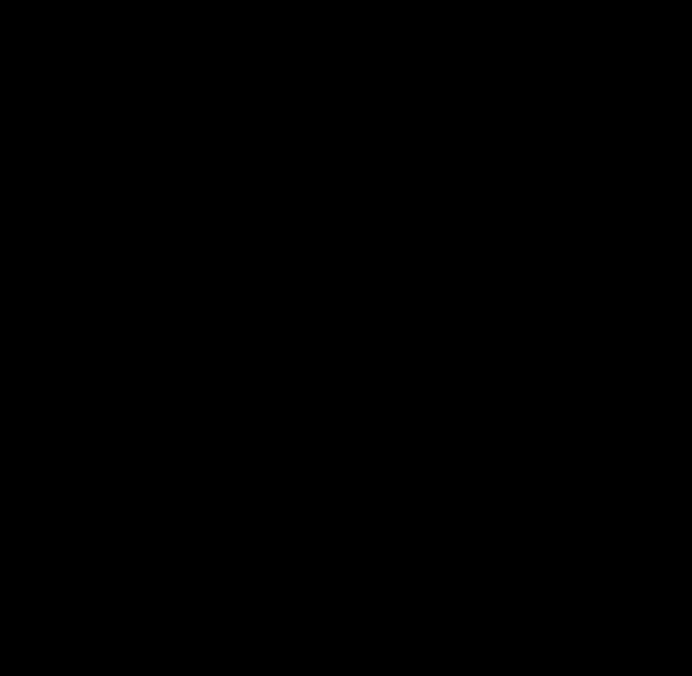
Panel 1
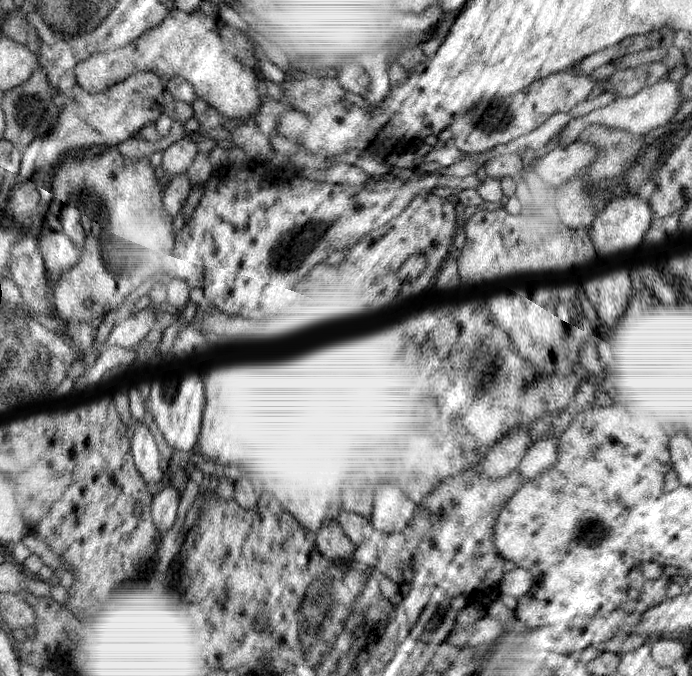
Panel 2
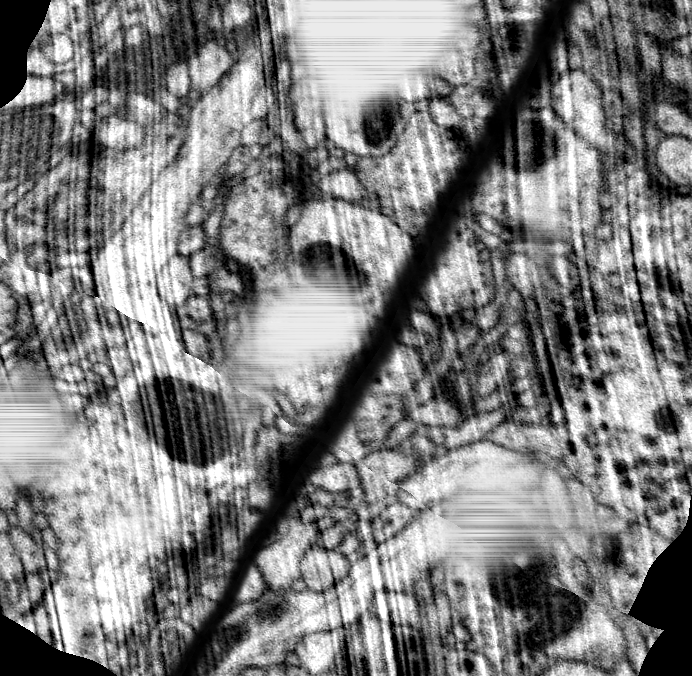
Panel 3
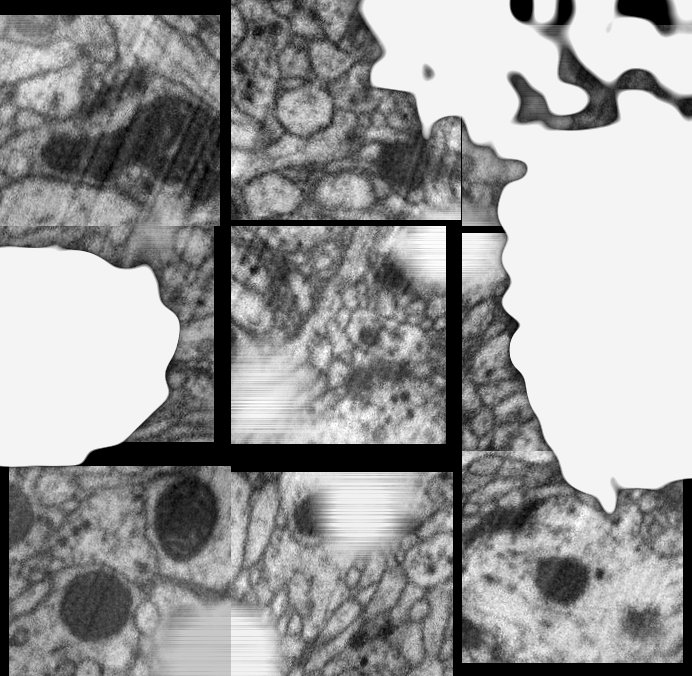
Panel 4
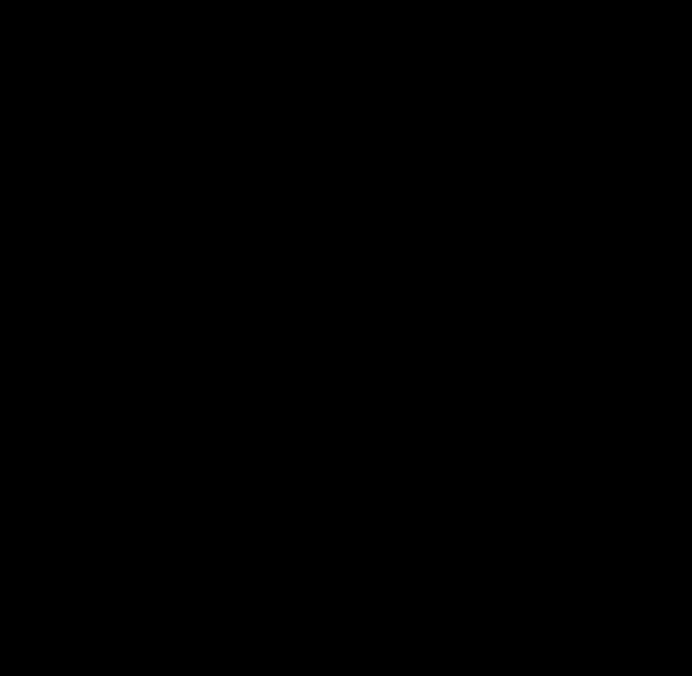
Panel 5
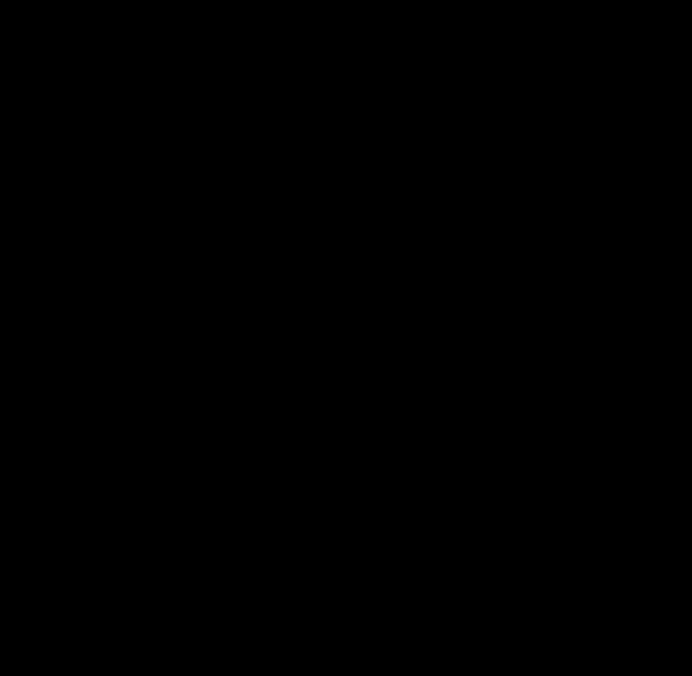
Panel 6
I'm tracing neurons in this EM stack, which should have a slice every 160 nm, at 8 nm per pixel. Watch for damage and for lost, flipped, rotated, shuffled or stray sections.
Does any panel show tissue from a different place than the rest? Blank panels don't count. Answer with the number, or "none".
none

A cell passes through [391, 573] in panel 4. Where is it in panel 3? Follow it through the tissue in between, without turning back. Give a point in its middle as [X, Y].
[454, 68]

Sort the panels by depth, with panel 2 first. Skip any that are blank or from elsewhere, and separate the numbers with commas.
2, 4, 3

